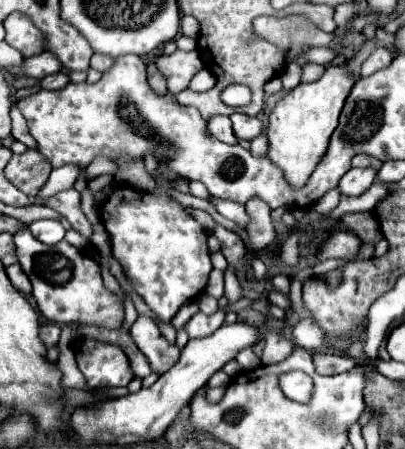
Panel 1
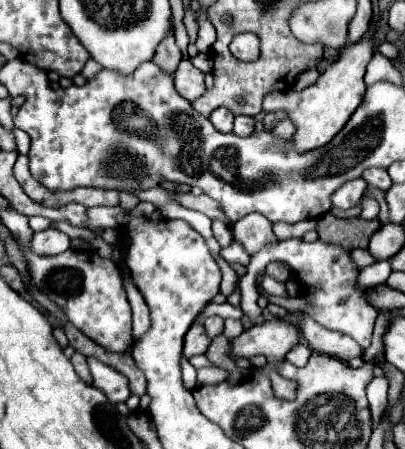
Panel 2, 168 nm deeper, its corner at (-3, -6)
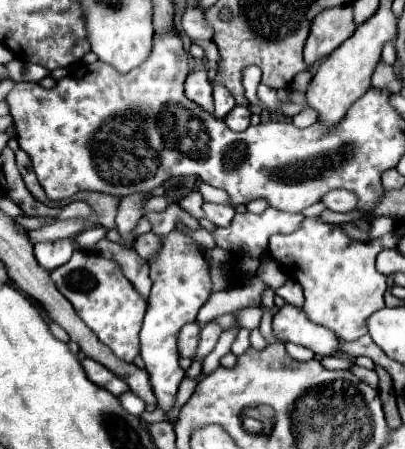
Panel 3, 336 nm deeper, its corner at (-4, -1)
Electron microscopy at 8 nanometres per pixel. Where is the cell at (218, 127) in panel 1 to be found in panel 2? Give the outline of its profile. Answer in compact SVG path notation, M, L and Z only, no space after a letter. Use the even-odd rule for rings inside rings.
M217 108L211 116L209 116L211 124L219 130L219 132L233 132L233 114L227 108Z

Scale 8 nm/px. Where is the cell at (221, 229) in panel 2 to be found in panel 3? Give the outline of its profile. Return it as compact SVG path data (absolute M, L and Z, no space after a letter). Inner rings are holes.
M204 203L202 209L204 209L206 217L208 217L214 225L218 225L218 227L226 227L226 225L230 225L230 221L232 221L232 217L234 217L234 207L230 207L230 205Z

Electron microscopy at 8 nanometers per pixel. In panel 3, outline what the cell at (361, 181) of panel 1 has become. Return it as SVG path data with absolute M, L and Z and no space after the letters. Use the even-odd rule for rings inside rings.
M336 189L336 191L328 191L322 197L322 203L332 211L352 211L352 209L356 209L358 199L346 189Z

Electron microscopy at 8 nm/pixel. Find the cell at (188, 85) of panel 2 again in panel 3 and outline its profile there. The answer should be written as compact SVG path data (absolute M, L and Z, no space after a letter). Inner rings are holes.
M194 71L186 79L186 97L198 103L202 109L212 113L212 85L206 77L206 71Z

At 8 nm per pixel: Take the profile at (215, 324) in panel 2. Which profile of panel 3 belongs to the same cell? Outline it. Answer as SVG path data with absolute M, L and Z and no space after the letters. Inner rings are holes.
M208 323L208 325L204 325L202 331L200 331L200 343L198 343L196 355L194 355L192 359L202 361L202 359L214 349L214 345L216 345L220 333L222 333L222 329L220 329L216 323Z

